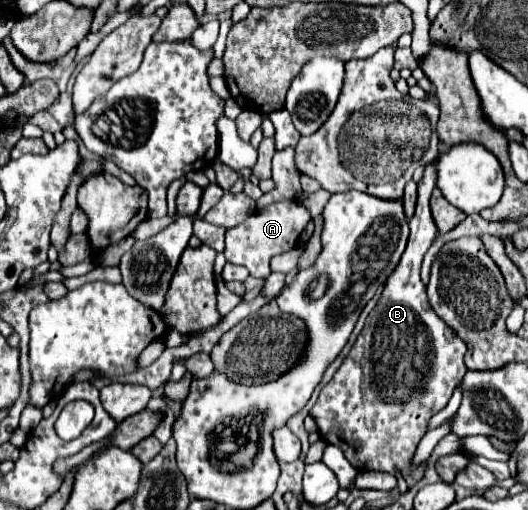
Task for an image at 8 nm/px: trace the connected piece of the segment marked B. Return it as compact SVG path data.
M435 165L425 167L425 177L419 183L419 199L413 219L409 221L411 235L407 249L385 283L381 299L377 301L375 309L369 313L363 331L359 333L355 345L351 347L349 355L343 359L341 367L335 371L333 379L321 389L317 403L309 411L309 415L317 423L317 431L323 441L341 447L347 461L357 471L381 471L395 475L397 471L403 475L409 487L413 487L425 473L425 463L413 465L415 449L421 437L429 431L429 421L435 413L447 407L457 383L463 381L467 367L463 363L463 355L467 351L465 343L459 341L453 329L449 329L431 309L425 285L419 277L421 261L427 249L433 245L437 237L435 221L429 211L429 197L435 189Z

